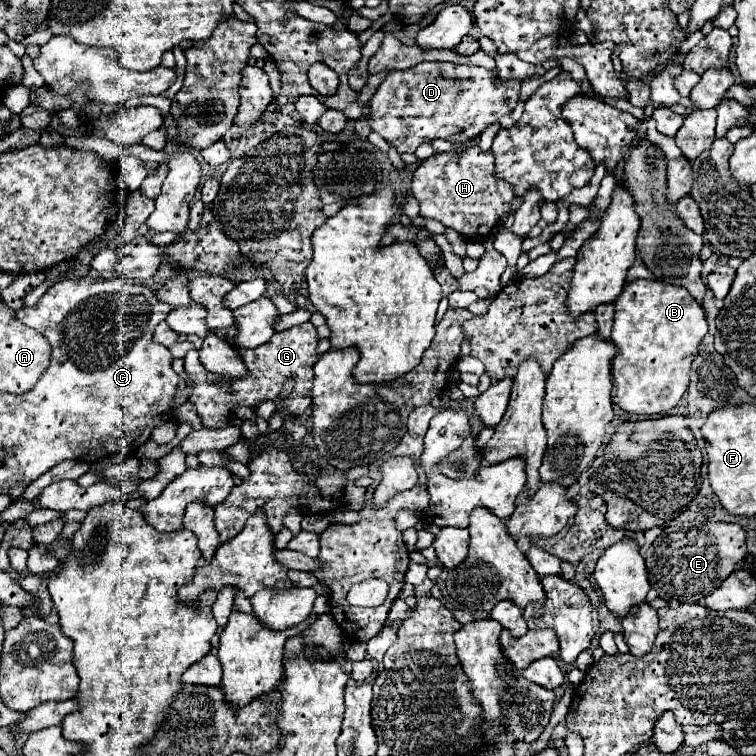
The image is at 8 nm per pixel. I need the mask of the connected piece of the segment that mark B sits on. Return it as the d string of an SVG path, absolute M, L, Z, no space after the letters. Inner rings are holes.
M636 279L628 283L614 303L614 325L610 339L614 341L618 351L612 359L612 403L634 415L666 415L672 407L676 407L676 403L688 389L690 365L698 353L698 345L704 339L706 331L708 325L704 309L686 289L672 283L648 279Z

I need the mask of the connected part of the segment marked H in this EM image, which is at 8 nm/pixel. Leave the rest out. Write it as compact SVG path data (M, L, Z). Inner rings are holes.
M480 147L462 153L438 153L422 161L412 177L412 195L420 203L422 217L438 219L466 239L488 237L500 219L510 213L508 201L514 199L510 183L494 175L494 155L480 151Z

